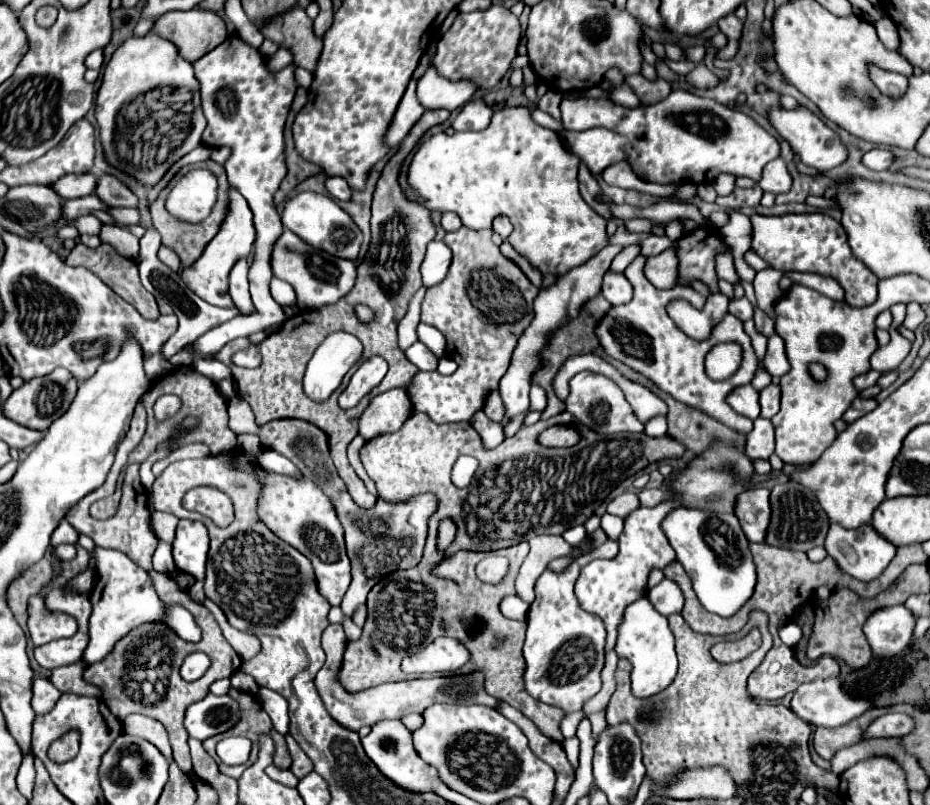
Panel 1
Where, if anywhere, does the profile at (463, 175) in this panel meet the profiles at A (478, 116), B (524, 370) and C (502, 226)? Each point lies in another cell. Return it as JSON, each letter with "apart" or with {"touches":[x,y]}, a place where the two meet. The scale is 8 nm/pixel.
{"A":{"touches":[478,130]},"B":{"touches":[583,262]},"C":{"touches":[508,218]}}

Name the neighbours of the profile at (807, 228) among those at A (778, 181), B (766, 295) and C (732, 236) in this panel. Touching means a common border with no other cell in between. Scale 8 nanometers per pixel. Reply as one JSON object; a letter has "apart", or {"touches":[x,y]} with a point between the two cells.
{"A":"apart","B":{"touches":[776,268]},"C":{"touches":[751,232]}}

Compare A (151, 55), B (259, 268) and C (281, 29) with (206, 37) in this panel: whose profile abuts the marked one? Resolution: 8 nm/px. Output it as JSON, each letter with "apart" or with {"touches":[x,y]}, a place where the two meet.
{"A":{"touches":[174,46]},"B":{"touches":[210,50]},"C":"apart"}

